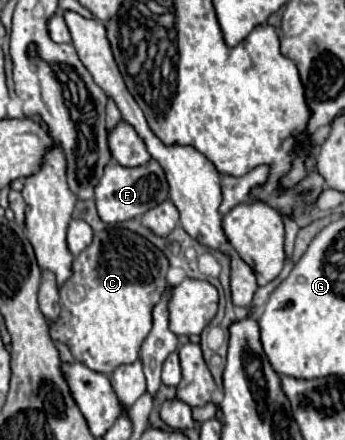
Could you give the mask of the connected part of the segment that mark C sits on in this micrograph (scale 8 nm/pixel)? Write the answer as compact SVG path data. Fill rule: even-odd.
M107 228L107 230L103 230L103 232L95 232L91 246L87 246L87 248L75 258L75 262L73 262L73 276L71 276L71 278L61 286L61 290L59 290L59 292L61 292L61 302L59 302L59 304L61 304L61 320L51 326L51 338L53 338L53 340L59 340L59 342L65 342L65 344L69 346L69 350L73 352L73 356L75 356L81 364L85 364L87 368L91 368L91 370L95 370L95 372L101 372L101 374L111 374L117 366L135 362L135 360L139 358L139 348L141 348L143 340L147 338L147 334L149 334L149 330L151 330L151 312L153 312L155 304L161 300L163 292L167 290L167 278L165 278L167 270L169 270L169 260L167 260L167 256L165 256L155 244L151 244L149 240L145 240L143 236L139 236L139 234L131 232L131 230L125 230L125 228Z

